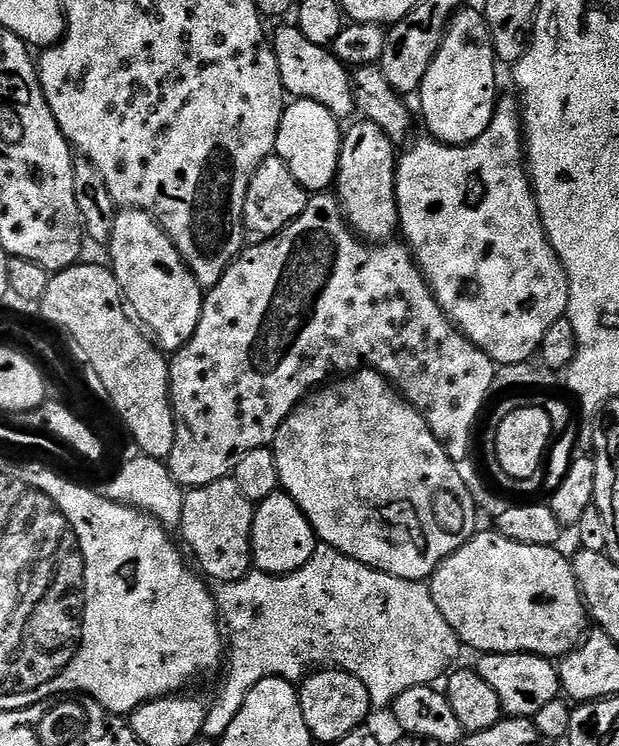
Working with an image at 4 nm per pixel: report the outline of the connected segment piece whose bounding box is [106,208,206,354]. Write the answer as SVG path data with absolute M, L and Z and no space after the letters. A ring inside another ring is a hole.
M125 208L117 211L114 230L108 239L106 251L112 255L110 261L112 273L118 278L118 286L124 291L127 307L134 313L135 319L151 333L155 343L165 353L175 354L177 350L184 348L186 342L194 338L194 330L198 330L206 292L194 278L191 270L184 265L184 259L178 254L171 238L164 233L161 224L141 208Z

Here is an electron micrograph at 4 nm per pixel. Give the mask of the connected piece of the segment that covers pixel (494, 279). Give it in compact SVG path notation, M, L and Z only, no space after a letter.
M501 99L497 103L496 113L486 130L486 134L482 134L482 138L478 138L473 144L453 146L442 144L440 141L431 138L423 139L416 141L413 139L403 149L402 155L396 162L396 209L400 215L398 228L402 233L403 243L412 249L412 255L416 257L416 265L420 267L420 273L428 279L428 284L431 286L432 292L435 293L436 299L444 312L447 313L448 319L465 336L472 339L474 346L481 348L497 365L523 364L531 361L540 351L540 343L542 338L546 338L546 330L550 330L550 326L554 326L554 322L567 317L570 286L568 285L566 270L562 266L554 246L550 246L548 235L542 226L542 218L538 214L536 196L532 192L532 182L528 178L528 169L526 167L524 127L519 105L515 99Z

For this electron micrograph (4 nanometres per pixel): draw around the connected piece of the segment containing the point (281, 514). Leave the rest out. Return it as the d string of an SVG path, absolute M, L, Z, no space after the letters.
M278 490L270 498L255 505L255 509L252 527L253 565L261 572L269 572L271 576L284 576L287 572L306 566L306 562L310 562L316 553L318 537L294 498L290 498L287 492Z

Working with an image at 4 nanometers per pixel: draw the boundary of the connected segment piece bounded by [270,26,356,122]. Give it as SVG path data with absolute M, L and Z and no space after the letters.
M295 26L278 29L270 43L273 54L278 58L278 74L282 74L282 86L289 97L318 102L341 122L347 121L347 116L356 112L349 69L328 48L314 46L314 42L310 42L306 34L302 34Z

